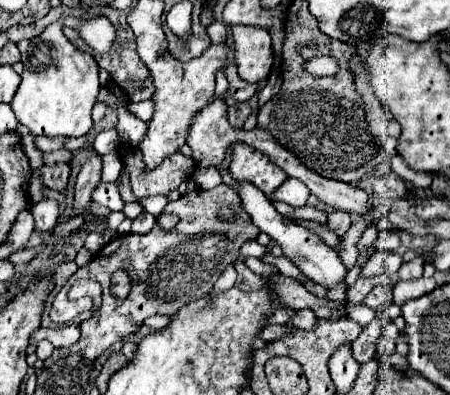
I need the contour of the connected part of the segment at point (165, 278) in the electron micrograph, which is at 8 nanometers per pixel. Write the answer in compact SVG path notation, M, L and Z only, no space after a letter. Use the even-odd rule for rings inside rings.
M218 185L210 191L194 191L178 201L166 205L166 211L180 215L180 223L174 231L164 233L158 225L148 235L120 235L112 241L112 247L104 247L96 259L88 263L88 267L78 269L62 291L56 297L68 297L68 289L76 279L96 279L102 285L102 307L98 317L90 317L82 321L80 341L70 348L56 348L52 355L44 361L44 367L52 367L60 357L70 353L82 353L86 361L98 359L112 343L120 341L122 337L136 333L142 321L150 315L176 315L182 307L204 299L210 295L212 285L224 273L226 265L236 263L238 251L242 243L252 241L258 237L258 227L250 223L246 211L242 211L240 203L236 201L236 191L228 185ZM232 207L234 219L222 221L220 209ZM116 269L126 269L132 277L132 291L128 299L118 301L110 295L110 275Z

